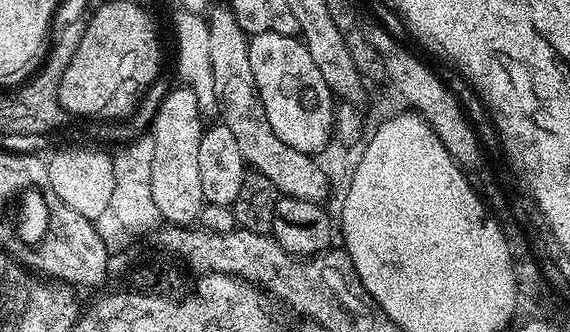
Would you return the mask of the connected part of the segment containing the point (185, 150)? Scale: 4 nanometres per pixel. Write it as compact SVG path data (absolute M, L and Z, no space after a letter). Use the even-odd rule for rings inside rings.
M188 87L180 88L171 90L162 99L161 106L153 117L151 135L155 139L155 155L151 158L151 196L155 198L155 207L159 207L162 222L189 227L200 218L201 208L207 204L199 175L199 139L203 132L203 115L193 92Z

